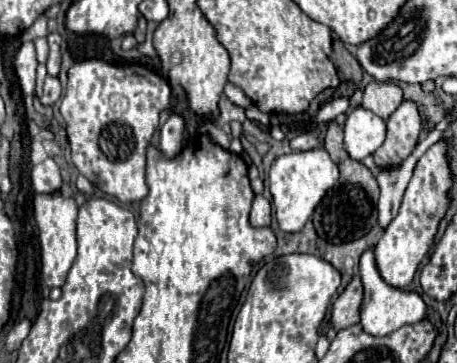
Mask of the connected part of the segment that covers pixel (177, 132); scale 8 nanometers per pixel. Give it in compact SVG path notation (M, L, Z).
M170 114L160 126L160 150L166 156L176 156L182 150L184 138L184 118L180 114Z

